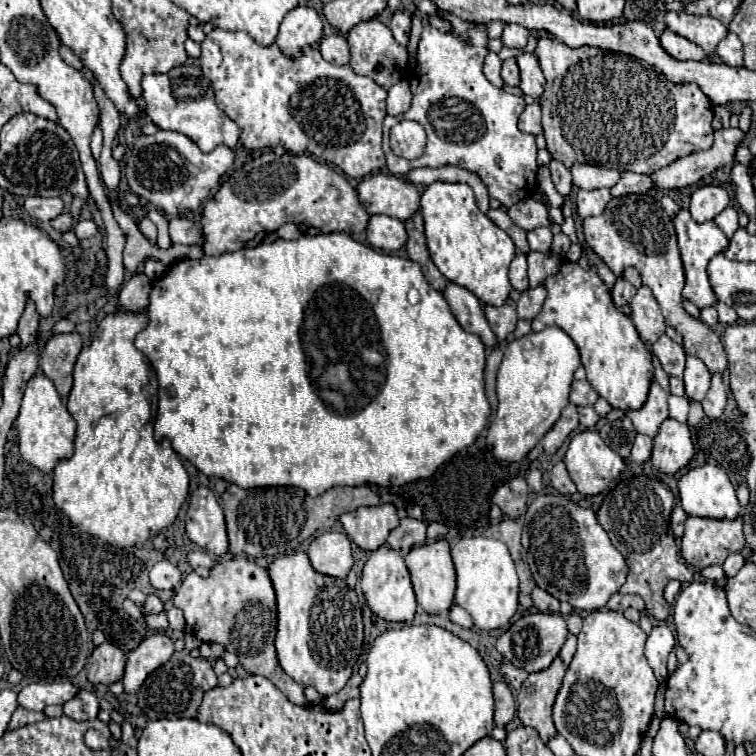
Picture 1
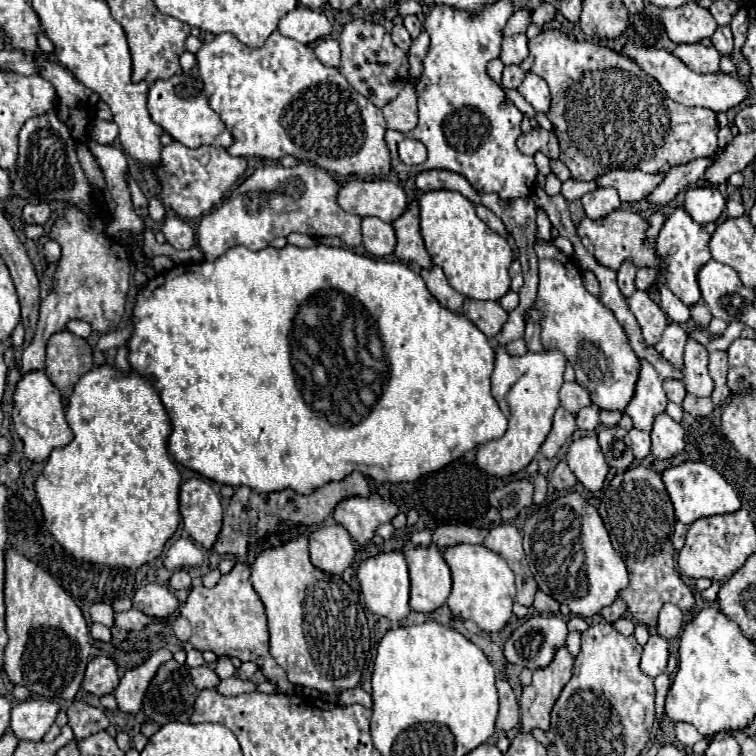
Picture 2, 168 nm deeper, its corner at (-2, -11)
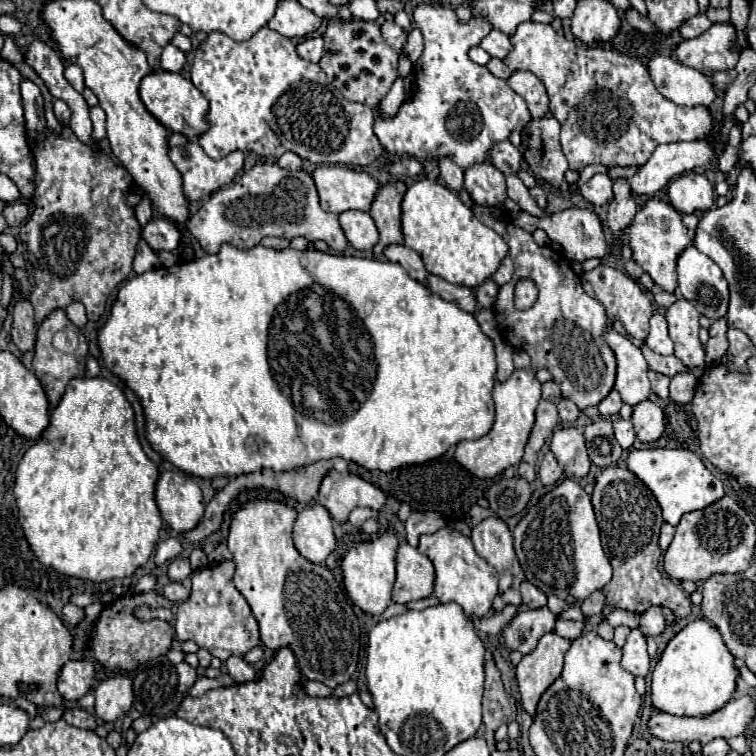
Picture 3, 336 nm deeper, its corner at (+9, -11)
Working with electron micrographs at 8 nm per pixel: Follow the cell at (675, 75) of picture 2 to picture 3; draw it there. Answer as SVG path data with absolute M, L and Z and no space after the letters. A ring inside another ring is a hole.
M671 55L653 57L649 61L649 73L657 91L677 105L709 107L715 99L715 87L711 81L703 73L681 65Z

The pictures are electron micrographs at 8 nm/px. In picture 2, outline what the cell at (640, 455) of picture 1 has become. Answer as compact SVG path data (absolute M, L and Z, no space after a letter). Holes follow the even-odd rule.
M630 429L630 439L632 439L632 453L634 459L644 459L646 455L650 455L650 435L646 431L636 431Z

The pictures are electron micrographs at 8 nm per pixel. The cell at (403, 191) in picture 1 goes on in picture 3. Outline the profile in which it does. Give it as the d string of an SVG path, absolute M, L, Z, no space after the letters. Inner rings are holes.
M319 165L311 173L321 207L331 213L349 209L369 211L379 183L365 171L353 171L343 165Z

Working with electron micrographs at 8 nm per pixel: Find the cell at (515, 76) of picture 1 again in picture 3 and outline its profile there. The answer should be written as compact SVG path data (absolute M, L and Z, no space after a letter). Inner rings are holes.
M491 59L491 61L487 63L487 69L489 69L495 77L499 77L499 79L509 79L511 73L513 73L501 59Z

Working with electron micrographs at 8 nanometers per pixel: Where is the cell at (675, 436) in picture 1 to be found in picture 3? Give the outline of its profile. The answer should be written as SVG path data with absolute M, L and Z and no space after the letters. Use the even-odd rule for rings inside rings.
M645 399L633 407L631 423L635 427L637 439L643 443L651 443L657 441L665 429L665 415L657 403Z

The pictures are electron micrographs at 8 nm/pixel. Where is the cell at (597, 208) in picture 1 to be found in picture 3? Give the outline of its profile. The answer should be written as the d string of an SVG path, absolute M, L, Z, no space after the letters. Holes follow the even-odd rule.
M595 173L585 185L581 185L581 195L593 205L605 205L613 199L611 177L607 173Z

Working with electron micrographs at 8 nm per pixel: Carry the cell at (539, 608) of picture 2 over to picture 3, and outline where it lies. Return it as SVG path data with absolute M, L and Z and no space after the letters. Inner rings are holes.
M523 581L521 583L521 597L523 597L523 609L539 609L547 605L547 597L543 591L539 591L533 583Z

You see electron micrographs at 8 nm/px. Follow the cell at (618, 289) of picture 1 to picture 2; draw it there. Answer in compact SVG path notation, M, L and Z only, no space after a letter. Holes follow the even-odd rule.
M622 263L622 267L618 269L618 287L626 299L636 291L634 275L636 275L636 267L632 267L632 263Z

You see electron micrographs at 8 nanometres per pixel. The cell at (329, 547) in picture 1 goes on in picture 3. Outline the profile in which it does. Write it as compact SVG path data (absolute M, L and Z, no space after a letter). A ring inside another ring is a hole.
M315 503L315 505L305 505L301 509L301 513L293 523L293 543L295 543L295 549L311 563L325 563L327 555L335 549L335 535L333 535L331 515L323 505Z

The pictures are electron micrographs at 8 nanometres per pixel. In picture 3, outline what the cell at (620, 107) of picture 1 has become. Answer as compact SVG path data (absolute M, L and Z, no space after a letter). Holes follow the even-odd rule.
M533 21L519 23L511 43L513 49L503 61L513 71L531 71L545 83L551 101L549 109L561 123L561 151L567 157L571 171L583 171L591 163L601 163L605 167L645 165L657 145L703 139L713 129L713 115L709 107L683 107L665 99L653 85L649 69L641 61L635 61L623 53L603 47L593 49L577 45L575 41L567 41L563 35L557 35L551 25Z

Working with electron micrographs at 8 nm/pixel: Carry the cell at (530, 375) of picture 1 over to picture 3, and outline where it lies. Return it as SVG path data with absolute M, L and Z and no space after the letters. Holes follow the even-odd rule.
M515 369L515 373L505 383L495 383L493 401L495 401L495 425L491 431L475 441L459 441L455 449L455 459L469 473L479 479L491 479L501 475L507 467L521 463L523 447L529 439L529 433L535 423L535 409L541 399L541 383L535 379L533 369Z

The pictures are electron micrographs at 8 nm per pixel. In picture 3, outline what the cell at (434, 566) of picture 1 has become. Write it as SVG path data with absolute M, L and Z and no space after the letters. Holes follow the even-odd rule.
M401 543L397 551L397 581L393 587L393 603L409 603L429 597L433 593L433 581L435 581L435 571L429 557L419 553L413 545Z

